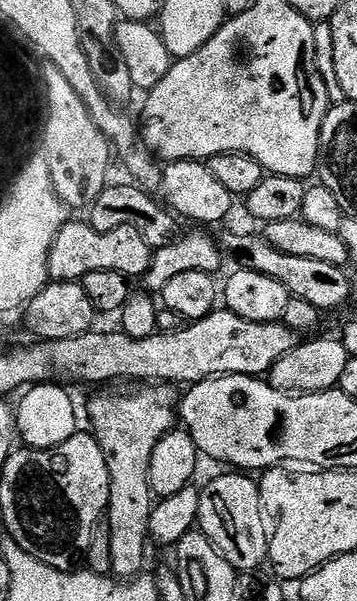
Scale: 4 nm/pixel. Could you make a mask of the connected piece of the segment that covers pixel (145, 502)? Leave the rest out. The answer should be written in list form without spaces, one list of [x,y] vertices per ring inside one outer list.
[[[151,383],[146,387],[135,387],[132,393],[103,393],[107,391],[99,391],[95,398],[87,405],[87,417],[91,420],[89,432],[92,437],[97,439],[97,443],[101,447],[101,451],[105,455],[105,467],[109,467],[109,503],[107,504],[106,519],[109,521],[110,530],[110,554],[112,556],[111,572],[119,579],[135,579],[140,576],[139,573],[143,569],[143,552],[149,546],[149,515],[151,514],[151,506],[153,504],[153,494],[151,492],[151,484],[149,483],[149,459],[153,459],[153,447],[157,447],[157,443],[165,436],[166,433],[171,432],[177,425],[177,393],[170,384],[167,383]]]

